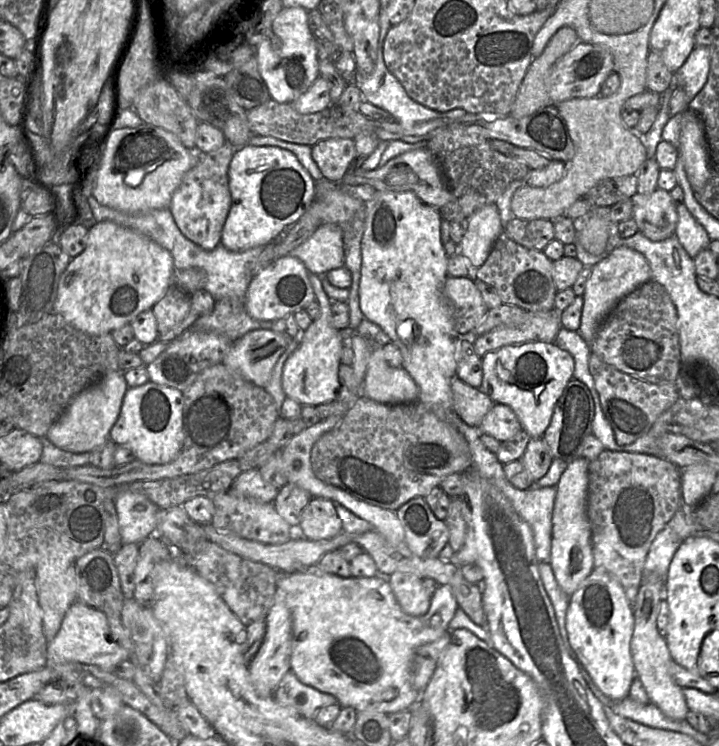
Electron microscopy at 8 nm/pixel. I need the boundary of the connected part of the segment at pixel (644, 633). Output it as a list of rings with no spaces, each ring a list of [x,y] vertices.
[[[643,570],[642,583],[633,605],[634,631],[631,652],[636,676],[641,680],[650,701],[669,718],[684,720],[690,709],[686,703],[683,688],[674,681],[670,674],[670,665],[674,661],[665,637],[661,636],[657,629],[657,617],[660,602],[663,600],[663,588],[663,579],[654,573],[645,573]]]

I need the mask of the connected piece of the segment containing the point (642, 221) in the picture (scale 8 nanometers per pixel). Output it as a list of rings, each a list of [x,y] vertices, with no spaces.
[[[657,188],[650,194],[636,193],[631,200],[638,232],[652,241],[662,241],[675,234],[678,215],[668,191]]]

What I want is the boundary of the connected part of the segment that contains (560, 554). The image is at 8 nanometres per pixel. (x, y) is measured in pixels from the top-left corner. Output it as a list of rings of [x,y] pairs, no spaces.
[[[579,457],[568,463],[556,486],[552,517],[552,540],[549,564],[558,585],[570,597],[591,574],[594,566],[591,528],[587,515],[588,467],[590,461]]]

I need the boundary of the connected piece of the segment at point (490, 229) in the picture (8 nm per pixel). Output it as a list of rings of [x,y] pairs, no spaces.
[[[496,203],[476,210],[468,219],[467,230],[458,244],[458,252],[465,256],[473,268],[487,259],[503,228]]]

